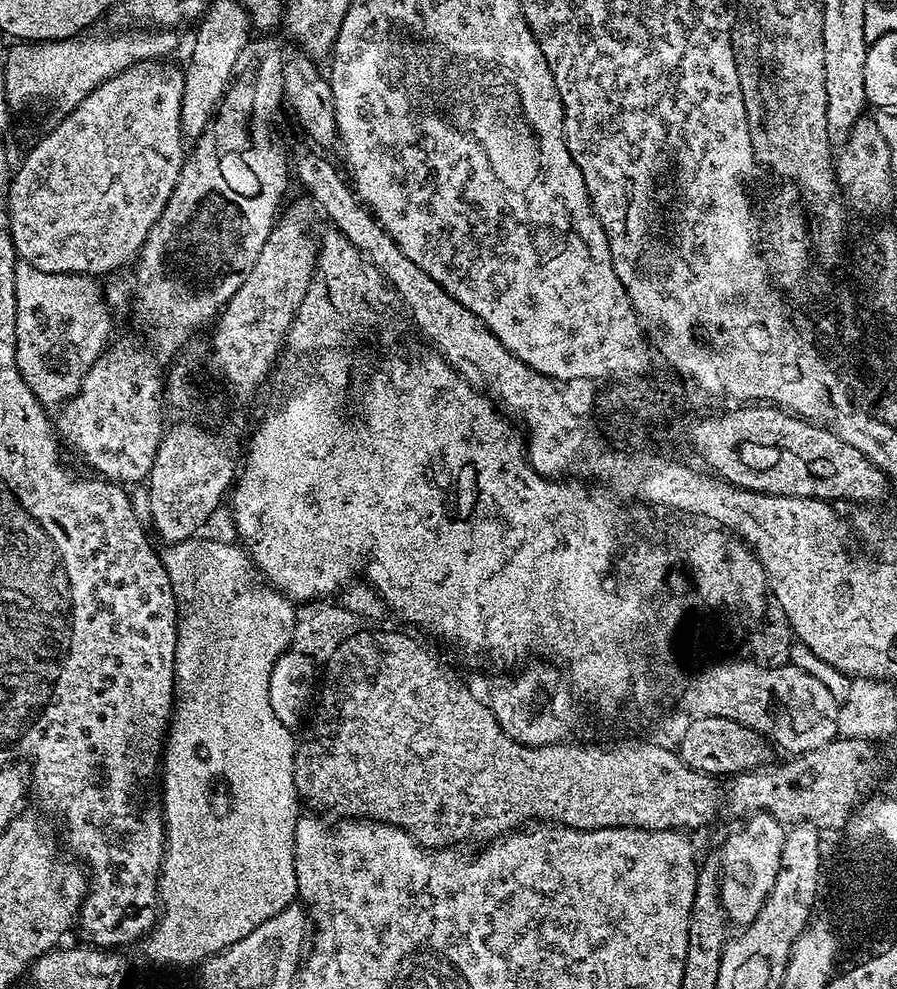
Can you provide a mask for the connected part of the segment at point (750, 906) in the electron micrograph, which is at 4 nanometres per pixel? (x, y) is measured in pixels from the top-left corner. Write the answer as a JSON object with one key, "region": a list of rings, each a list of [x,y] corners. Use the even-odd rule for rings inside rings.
{"region":[[[757,812],[745,819],[737,832],[728,836],[720,861],[720,901],[724,915],[736,926],[749,924],[762,910],[782,862],[785,825],[775,820],[768,812]]]}

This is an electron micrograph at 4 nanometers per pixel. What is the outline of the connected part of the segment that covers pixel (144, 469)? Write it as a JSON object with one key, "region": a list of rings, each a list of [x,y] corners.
{"region":[[[120,340],[109,343],[104,353],[90,366],[82,386],[72,395],[71,400],[64,401],[59,409],[60,417],[54,420],[54,427],[63,443],[68,444],[93,468],[97,477],[111,480],[121,486],[147,481],[158,454],[160,439],[166,431],[164,416],[160,413],[160,395],[166,392],[166,380],[160,377],[160,367],[164,360],[155,356],[148,348],[136,349],[134,345]]]}

